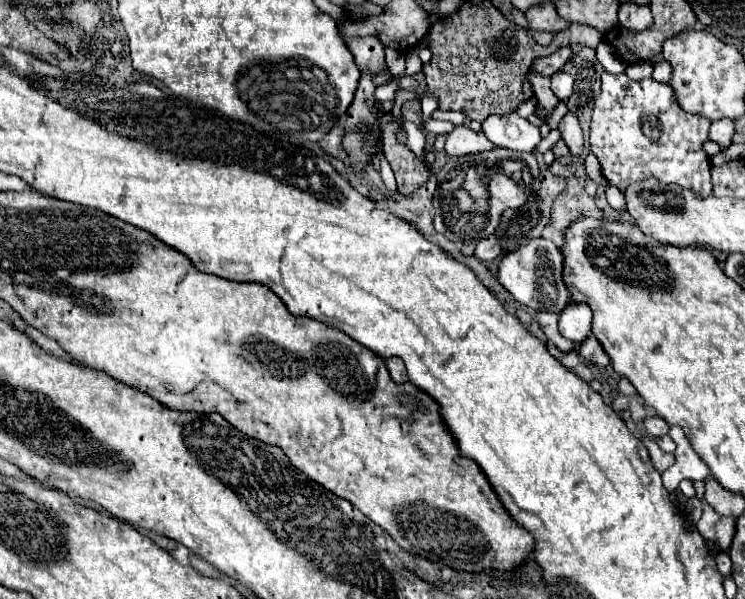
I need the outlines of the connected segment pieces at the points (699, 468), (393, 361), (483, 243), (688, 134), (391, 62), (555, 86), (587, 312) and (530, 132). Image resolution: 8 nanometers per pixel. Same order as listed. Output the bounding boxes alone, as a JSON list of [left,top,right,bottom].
[[661,426,710,492],[386,358,408,384],[474,234,502,262],[590,72,712,198],[386,50,406,76],[550,72,574,100],[560,302,592,344],[482,112,542,152]]

